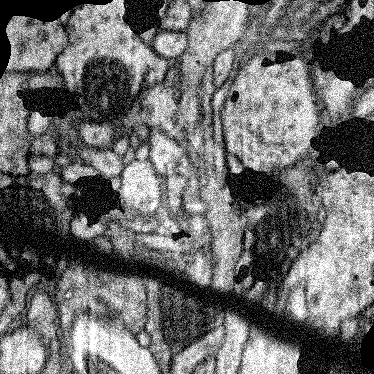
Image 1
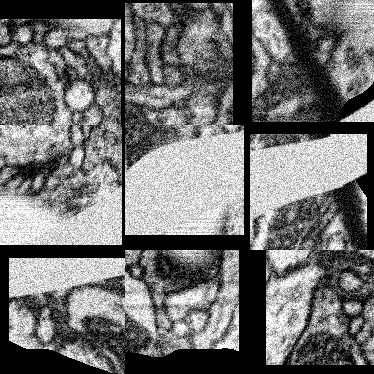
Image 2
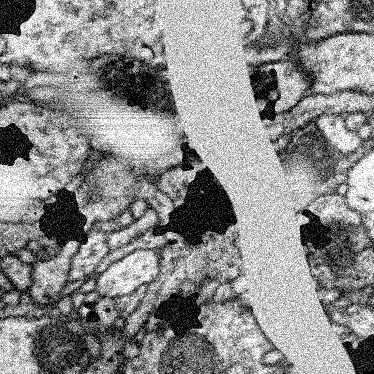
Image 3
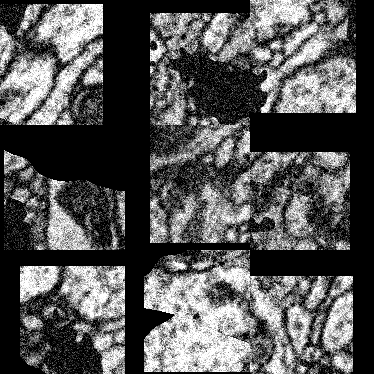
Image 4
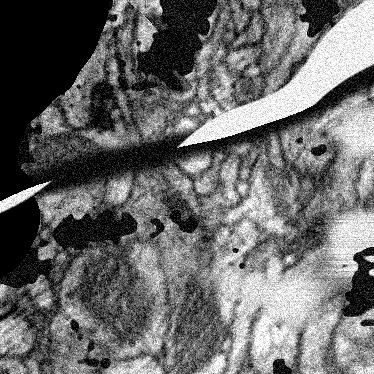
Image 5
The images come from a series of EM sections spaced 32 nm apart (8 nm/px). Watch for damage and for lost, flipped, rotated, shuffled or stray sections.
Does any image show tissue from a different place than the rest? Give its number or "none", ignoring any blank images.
none

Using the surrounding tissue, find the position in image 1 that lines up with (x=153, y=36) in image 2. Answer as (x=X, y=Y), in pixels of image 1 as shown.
(x=175, y=191)

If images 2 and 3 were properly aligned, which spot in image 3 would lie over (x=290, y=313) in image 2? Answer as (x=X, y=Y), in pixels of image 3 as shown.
(x=338, y=55)

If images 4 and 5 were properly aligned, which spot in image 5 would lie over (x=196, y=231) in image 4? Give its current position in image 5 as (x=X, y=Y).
(x=276, y=180)

